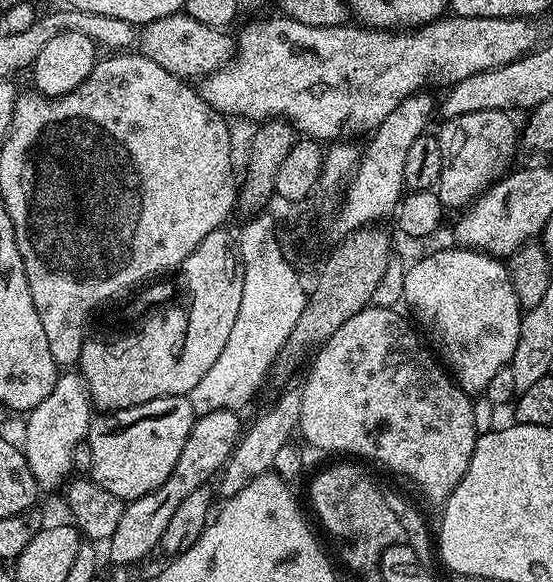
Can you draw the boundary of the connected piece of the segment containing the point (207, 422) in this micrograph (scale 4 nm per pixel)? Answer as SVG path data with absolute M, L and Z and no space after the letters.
M215 410L206 416L198 416L194 419L191 434L187 436L187 446L183 446L183 454L179 454L179 462L175 464L175 470L163 486L151 490L151 494L140 496L126 503L123 510L123 519L115 534L107 541L109 548L109 560L113 564L137 564L145 560L154 551L158 551L163 530L171 523L171 517L179 502L183 502L194 490L206 487L209 479L216 477L229 461L229 455L234 452L238 440L243 435L243 424L236 411Z

